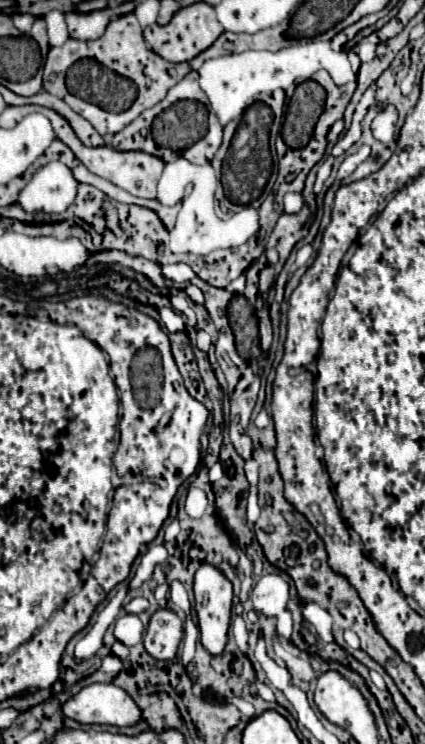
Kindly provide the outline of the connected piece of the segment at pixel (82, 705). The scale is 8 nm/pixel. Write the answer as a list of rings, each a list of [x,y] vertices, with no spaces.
[[[90,684],[70,698],[62,712],[80,724],[134,726],[142,718],[138,704],[114,684]]]

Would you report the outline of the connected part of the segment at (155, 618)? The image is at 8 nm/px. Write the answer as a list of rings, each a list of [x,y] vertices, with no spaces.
[[[156,610],[150,616],[148,630],[144,634],[144,648],[158,660],[172,660],[184,634],[184,624],[172,610]]]

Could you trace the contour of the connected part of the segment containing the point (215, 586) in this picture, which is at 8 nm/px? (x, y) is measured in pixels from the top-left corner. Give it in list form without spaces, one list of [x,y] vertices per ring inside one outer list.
[[[202,564],[196,570],[194,576],[194,598],[196,598],[196,614],[198,614],[198,628],[202,634],[202,646],[210,652],[210,654],[222,654],[224,646],[226,646],[226,634],[228,634],[228,626],[230,626],[230,608],[232,608],[232,584],[226,580],[226,576],[210,566],[210,564]]]

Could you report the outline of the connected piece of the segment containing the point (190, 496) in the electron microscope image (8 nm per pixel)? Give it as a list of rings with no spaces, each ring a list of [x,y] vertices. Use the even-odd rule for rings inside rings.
[[[190,487],[185,500],[185,511],[192,518],[200,518],[208,505],[206,494],[199,488]]]

